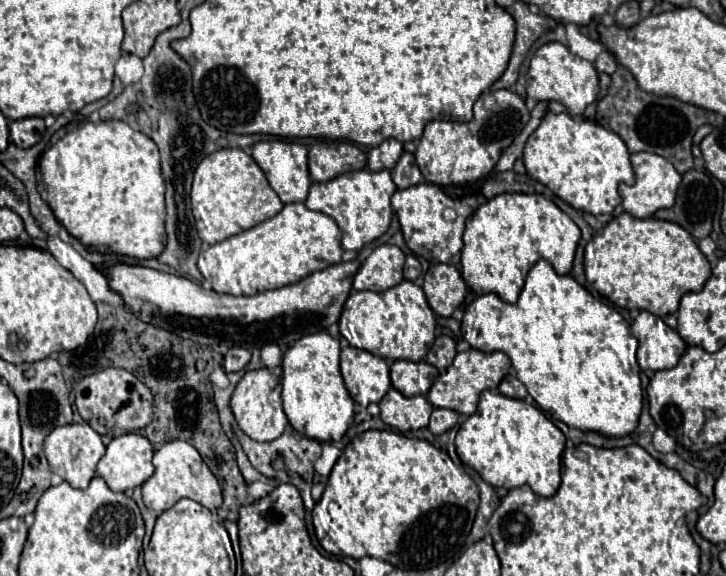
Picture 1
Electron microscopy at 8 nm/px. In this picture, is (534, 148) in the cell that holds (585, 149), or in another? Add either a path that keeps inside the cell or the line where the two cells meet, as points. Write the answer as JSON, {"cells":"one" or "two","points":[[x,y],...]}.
{"cells":"one","points":[[560,158]]}

